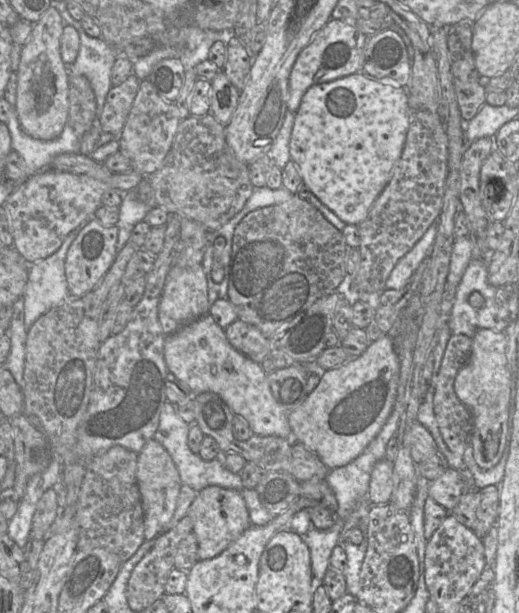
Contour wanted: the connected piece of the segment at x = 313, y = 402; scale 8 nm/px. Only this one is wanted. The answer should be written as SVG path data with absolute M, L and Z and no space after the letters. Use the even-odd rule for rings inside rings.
M387 335L371 342L359 357L350 358L346 363L323 372L321 380L315 390L307 396L305 401L297 409L288 414L288 421L292 431L292 440L315 452L329 469L335 469L349 464L362 454L371 441L378 435L389 418L396 401L399 378L400 360L395 351L393 339Z

